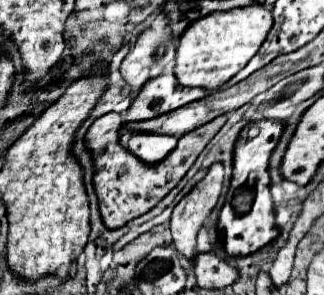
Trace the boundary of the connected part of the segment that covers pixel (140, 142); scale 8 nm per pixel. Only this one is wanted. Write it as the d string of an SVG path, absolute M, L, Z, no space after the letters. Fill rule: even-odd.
M123 134L121 138L123 146L149 166L163 162L163 158L167 158L167 154L171 154L179 142L179 138L163 134Z

